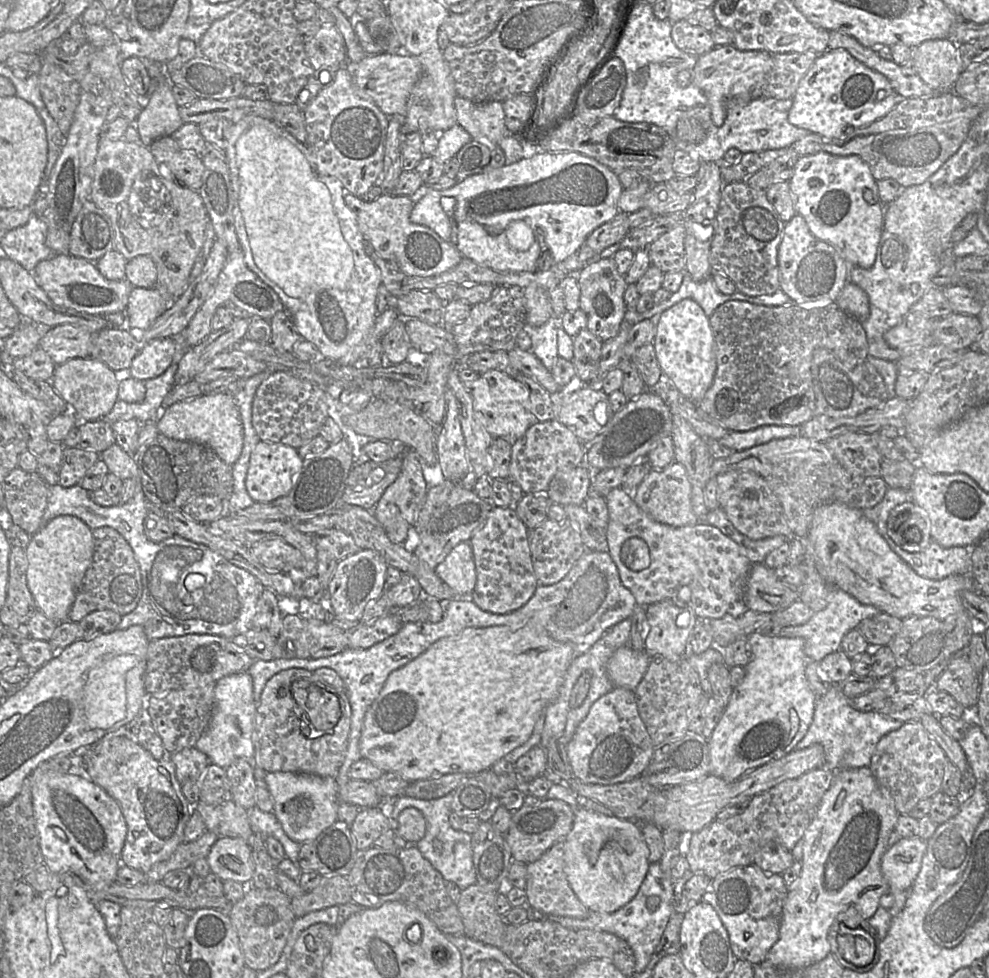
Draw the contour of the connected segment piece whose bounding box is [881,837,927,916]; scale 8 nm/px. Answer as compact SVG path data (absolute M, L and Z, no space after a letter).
M918 837L901 838L889 846L881 859L881 870L888 883L889 891L894 896L894 905L889 909L892 916L899 914L906 903L910 890L921 869L922 859L926 852L927 841Z

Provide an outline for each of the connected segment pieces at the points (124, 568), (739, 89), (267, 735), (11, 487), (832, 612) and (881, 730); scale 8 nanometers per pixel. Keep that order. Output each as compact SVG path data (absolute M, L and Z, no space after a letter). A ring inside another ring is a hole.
M107 526L92 530L92 536L93 560L68 614L68 620L77 623L96 610L110 609L124 616L137 607L143 592L140 567L126 540L115 529Z
M732 45L715 46L698 56L692 70L692 83L706 95L711 110L712 122L723 125L730 101L751 101L763 96L768 76L773 67L773 54L767 51L743 51Z
M303 668L280 671L267 681L257 704L252 733L255 765L266 772L307 773L336 779L346 756L350 727L351 704L346 691L330 686L314 672ZM298 679L306 679L338 697L341 717L331 732L315 739L303 735L301 716L304 712L291 693L291 685Z
M13 469L3 483L5 510L13 524L29 535L42 527L42 517L47 507L48 484L37 472Z
M833 588L828 597L828 604L823 610L814 613L804 625L783 627L780 636L802 638L805 655L809 660L820 662L827 655L840 650L845 635L851 630L857 629L862 620L874 617L879 613L881 611L875 606L862 604L842 589Z
M833 684L825 695L817 698L813 720L794 749L801 750L813 744L822 745L825 760L821 768L834 772L869 767L880 739L902 727L905 722L879 711L858 711L852 706L852 700L844 695L840 684Z

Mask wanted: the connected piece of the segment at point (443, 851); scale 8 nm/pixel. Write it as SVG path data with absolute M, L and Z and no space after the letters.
M454 791L432 800L402 795L392 801L383 801L383 803L389 803L387 814L393 824L397 821L400 813L406 808L416 808L423 814L426 820L426 833L415 846L423 857L440 872L446 882L454 882L462 891L476 884L477 879L472 857L472 836L462 830L454 830L450 825L449 816L452 812L453 799Z

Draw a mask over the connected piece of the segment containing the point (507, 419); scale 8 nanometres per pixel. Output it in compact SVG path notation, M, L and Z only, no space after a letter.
M489 370L481 374L473 383L470 392L473 398L475 418L484 425L494 438L517 440L525 435L534 422L537 422L531 413L527 388L502 371Z

